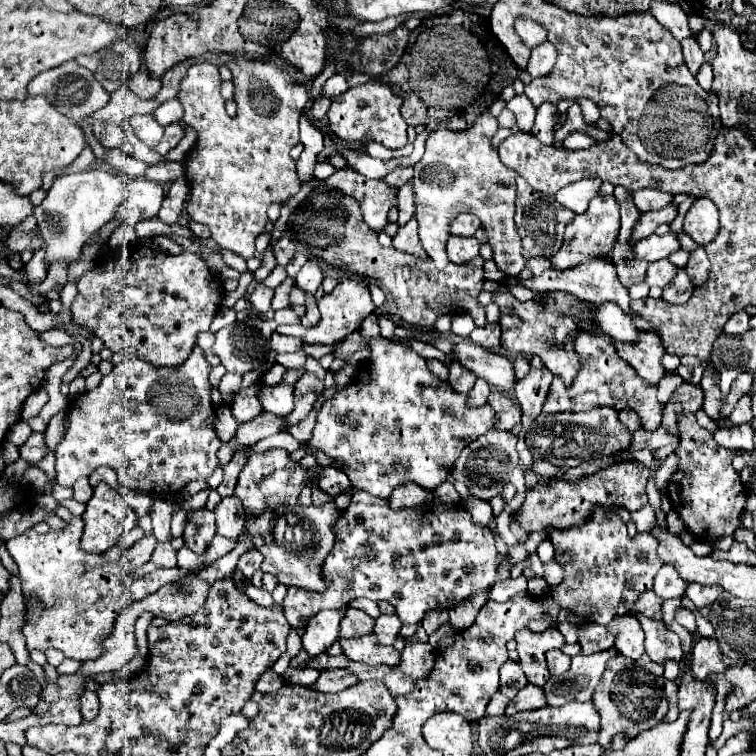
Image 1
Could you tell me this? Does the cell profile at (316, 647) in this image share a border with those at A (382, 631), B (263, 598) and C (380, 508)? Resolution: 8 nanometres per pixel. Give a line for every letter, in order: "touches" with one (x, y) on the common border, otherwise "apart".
A: apart
B: apart
C: touches (327, 608)

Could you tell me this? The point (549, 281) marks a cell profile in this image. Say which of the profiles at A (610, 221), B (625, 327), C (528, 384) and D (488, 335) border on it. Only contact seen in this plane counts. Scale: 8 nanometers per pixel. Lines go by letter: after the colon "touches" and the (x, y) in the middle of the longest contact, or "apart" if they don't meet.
A: touches (574, 265)
B: touches (613, 303)
C: apart
D: apart

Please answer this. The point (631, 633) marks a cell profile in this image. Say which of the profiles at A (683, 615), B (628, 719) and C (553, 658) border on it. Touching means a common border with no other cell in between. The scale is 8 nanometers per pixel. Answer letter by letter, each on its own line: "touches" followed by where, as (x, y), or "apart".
A: apart
B: touches (629, 657)
C: apart

